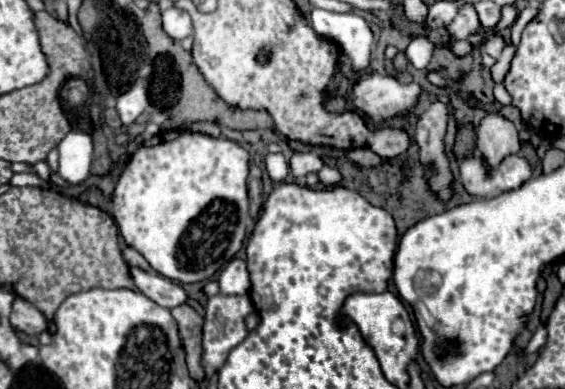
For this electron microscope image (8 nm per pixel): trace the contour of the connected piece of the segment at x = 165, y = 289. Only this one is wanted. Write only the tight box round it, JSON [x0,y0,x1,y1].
[129,268,187,308]

